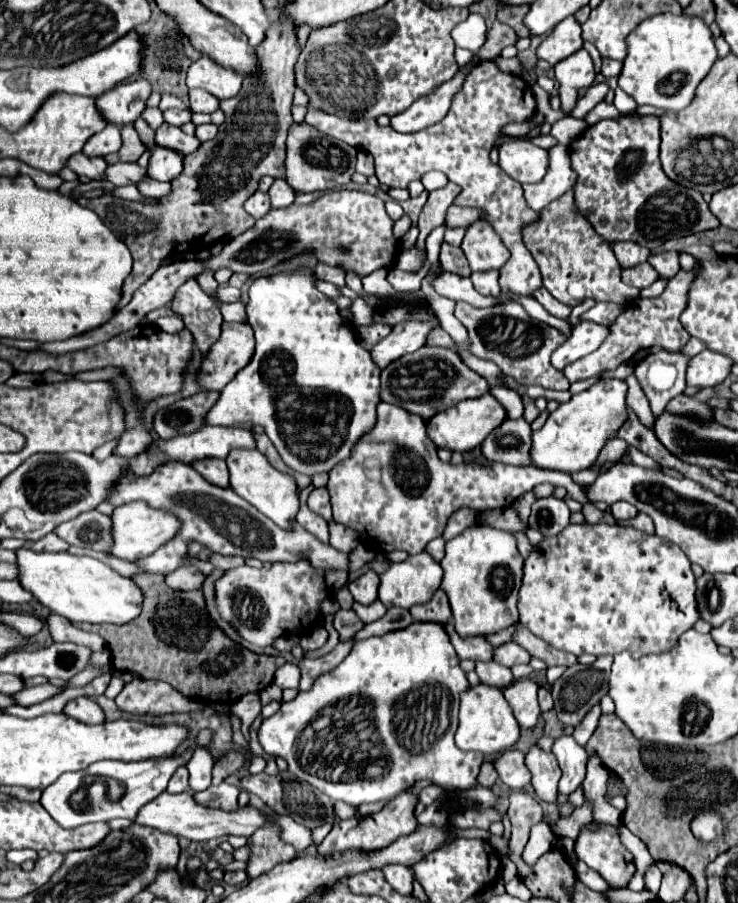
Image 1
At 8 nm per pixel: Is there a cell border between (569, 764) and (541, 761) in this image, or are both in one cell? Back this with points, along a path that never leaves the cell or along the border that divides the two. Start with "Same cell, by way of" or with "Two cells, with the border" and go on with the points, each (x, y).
Two cells, with the border (551, 753), (554, 754), (554, 756), (556, 757), (559, 769), (561, 770), (561, 778), (559, 781), (559, 793), (562, 796)

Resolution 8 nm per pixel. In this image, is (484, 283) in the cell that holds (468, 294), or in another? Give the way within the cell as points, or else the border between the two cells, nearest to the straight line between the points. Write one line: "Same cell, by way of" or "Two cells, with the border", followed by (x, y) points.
Two cells, with the border (469, 277), (472, 281), (472, 284), (474, 285), (474, 288), (482, 296), (501, 297), (503, 295)

